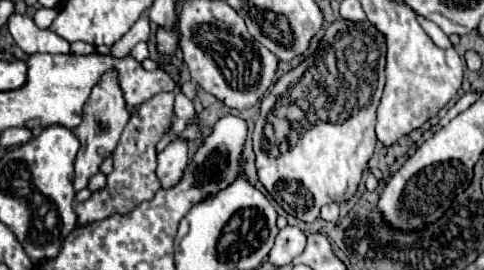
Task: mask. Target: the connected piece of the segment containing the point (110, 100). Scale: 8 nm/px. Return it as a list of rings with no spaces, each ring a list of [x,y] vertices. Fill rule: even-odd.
[[[112,69],[112,71],[104,73],[104,77],[100,77],[100,81],[92,87],[92,93],[90,93],[90,97],[82,109],[82,123],[76,129],[72,129],[80,141],[80,153],[76,155],[76,179],[74,179],[76,191],[84,189],[88,185],[88,179],[100,171],[98,165],[118,145],[120,133],[122,133],[124,125],[128,123],[128,119],[130,119],[130,113],[128,113],[128,107],[124,101],[124,93],[118,85],[116,71]]]

